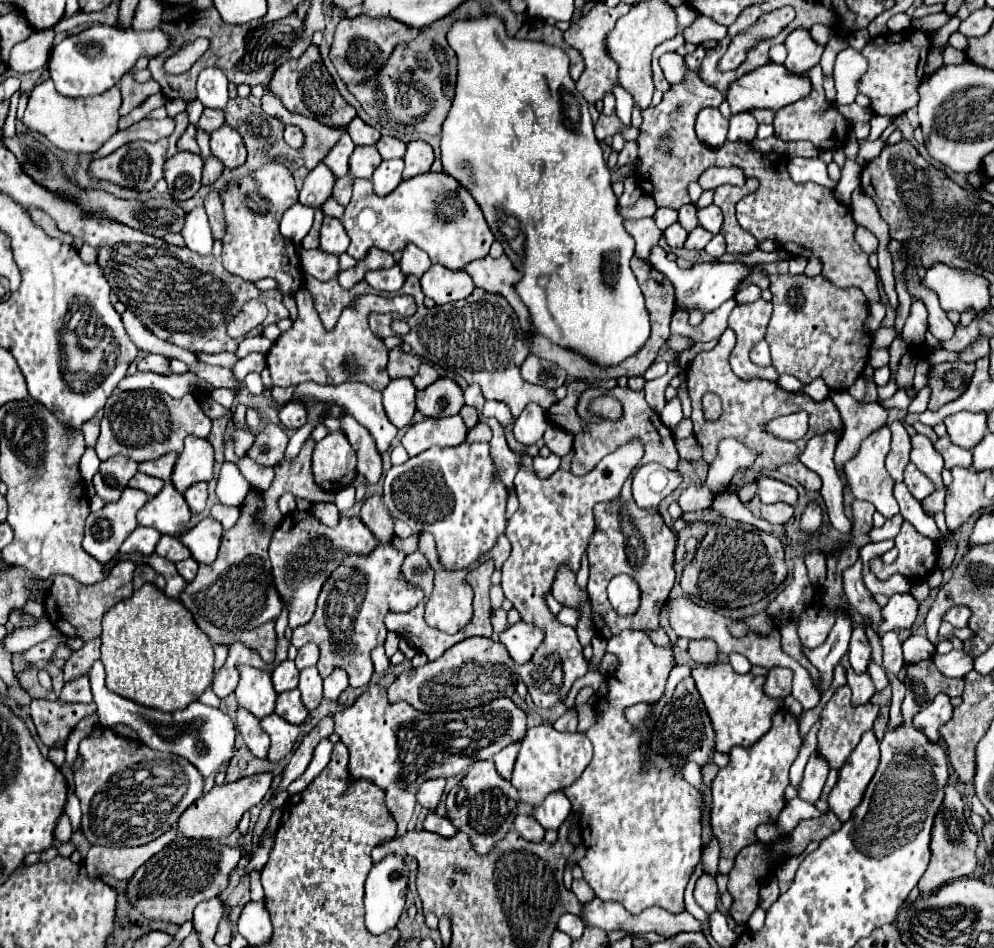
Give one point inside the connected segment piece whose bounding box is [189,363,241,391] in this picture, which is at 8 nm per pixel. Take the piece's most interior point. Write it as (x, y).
(218, 376)

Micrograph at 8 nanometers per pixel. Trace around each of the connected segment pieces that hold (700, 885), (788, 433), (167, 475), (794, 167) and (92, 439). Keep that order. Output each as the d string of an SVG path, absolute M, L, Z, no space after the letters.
M701 875L697 879L697 885L695 885L695 901L699 903L699 907L711 915L717 911L717 899L719 899L719 893L717 893L717 883L711 875Z
M799 411L785 417L775 417L763 425L763 431L783 441L797 441L807 433L807 413Z
M167 453L165 457L159 457L155 461L147 461L147 463L139 465L139 473L145 473L145 475L157 477L157 479L163 479L165 483L169 483L177 457L179 457L177 453Z
M795 157L789 159L787 163L787 171L791 175L791 179L795 183L807 183L813 181L817 184L833 189L835 183L829 181L827 177L827 166L819 157L815 159L803 159L803 157Z
M99 411L91 421L85 423L83 427L83 437L85 437L85 443L87 447L93 447L97 443L97 437L99 437L99 423L101 423L101 417L103 417L103 411Z

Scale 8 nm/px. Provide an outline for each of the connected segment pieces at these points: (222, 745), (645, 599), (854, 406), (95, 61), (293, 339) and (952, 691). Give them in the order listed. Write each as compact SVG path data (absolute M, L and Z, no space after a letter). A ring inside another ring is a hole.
M101 661L93 663L93 667L89 671L89 681L91 681L91 689L93 689L93 701L97 705L97 715L99 715L99 721L103 727L113 727L117 723L129 725L133 731L137 731L139 741L143 745L187 757L191 763L197 765L197 769L199 769L199 773L203 773L203 777L209 777L225 761L231 761L233 743L235 743L235 725L221 709L203 705L199 701L191 703L185 709L173 711L173 713L143 707L143 705L123 699L121 695L107 689L105 669L103 669Z
M631 477L625 481L621 497L615 503L597 503L593 508L597 531L589 545L589 565L591 565L591 579L587 585L589 601L591 601L591 615L595 633L603 639L617 635L625 629L659 629L661 611L669 599L669 593L675 585L675 547L677 537L665 525L657 511L639 509L631 495ZM627 573L633 577L641 589L641 607L635 615L621 617L615 613L607 599L607 585L615 575Z
M831 391L829 397L835 401L837 409L841 411L843 423L845 423L843 437L841 437L837 451L835 451L835 465L837 465L837 471L839 471L843 485L847 485L847 477L843 475L845 473L843 465L857 455L861 441L865 437L869 437L875 429L885 425L887 413L879 403L857 401L847 391Z
M95 25L77 35L69 35L59 45L55 45L49 59L49 73L61 95L91 97L111 89L111 85L117 85L119 79L135 65L139 55L147 53L153 57L165 49L167 37L159 27L155 27L151 33L135 33L133 29L119 31L109 25ZM89 47L93 47L93 55L87 53Z
M303 289L303 293L299 293L299 297L295 297L297 307L299 307L299 317L297 321L293 321L293 327L285 333L281 333L281 337L273 343L271 351L267 353L267 369L271 371L271 379L275 385L279 387L295 387L303 381L315 381L315 383L323 383L323 385L341 385L341 383L365 383L371 389L383 391L387 387L387 383L391 381L387 375L387 357L389 357L389 349L385 347L383 341L375 339L375 335L369 329L369 313L398 313L402 317L409 317L416 312L415 299L411 295L397 295L397 297L381 297L381 295L359 295L355 297L353 305L349 305L347 309L343 309L339 323L335 325L333 331L327 331L319 319L319 313L313 307L311 295Z
M925 659L919 663L907 665L905 673L907 695L903 701L903 719L909 725L913 717L927 707L937 693L947 693L949 697L959 697L963 693L963 679L945 677L933 663L933 659Z

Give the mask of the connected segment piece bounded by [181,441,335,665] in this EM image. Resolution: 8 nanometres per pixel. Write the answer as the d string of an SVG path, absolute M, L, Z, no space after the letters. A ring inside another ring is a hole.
M305 441L299 457L295 463L287 463L285 459L277 467L277 477L273 481L273 487L267 491L255 491L249 489L245 503L241 505L239 521L233 529L223 533L221 549L217 559L211 565L199 565L197 577L187 585L181 601L183 605L193 613L195 623L213 645L233 645L243 643L251 651L259 653L261 659L271 665L275 661L275 621L279 613L283 611L281 597L275 589L273 577L271 577L271 563L269 563L269 543L271 537L281 523L281 511L277 507L277 501L283 493L290 492L297 497L308 499L312 504L320 502L335 502L335 494L321 491L313 481L311 471L311 451L315 443ZM257 503L263 503L259 507Z

